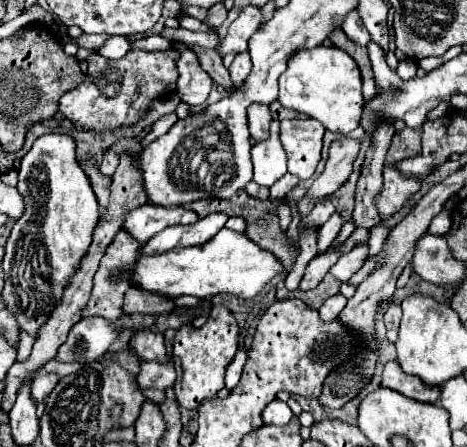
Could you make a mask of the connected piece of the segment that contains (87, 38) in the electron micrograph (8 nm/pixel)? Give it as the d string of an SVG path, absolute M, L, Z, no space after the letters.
M82 34L80 38L74 38L76 42L78 42L78 46L82 46L82 48L100 48L108 38L112 38L112 36L108 36L108 34Z

